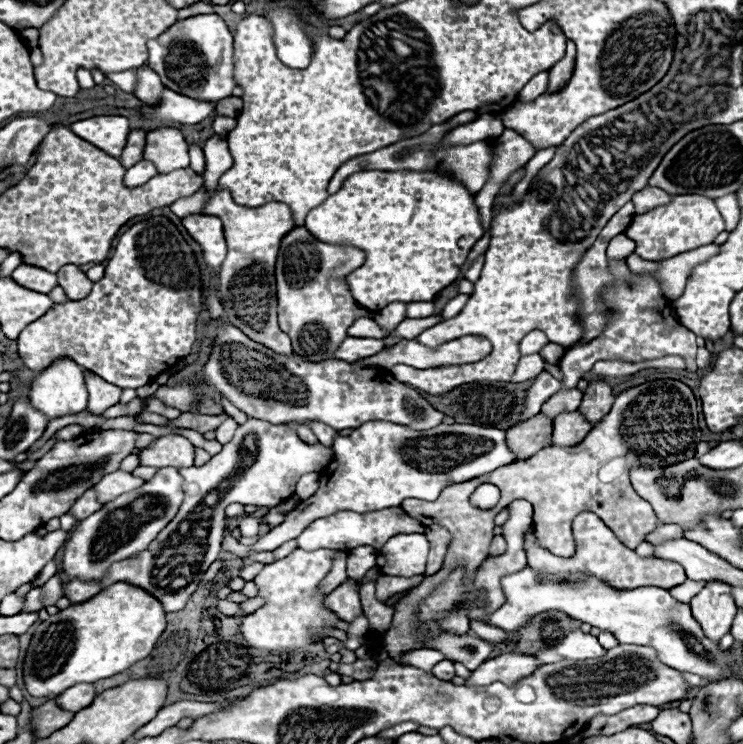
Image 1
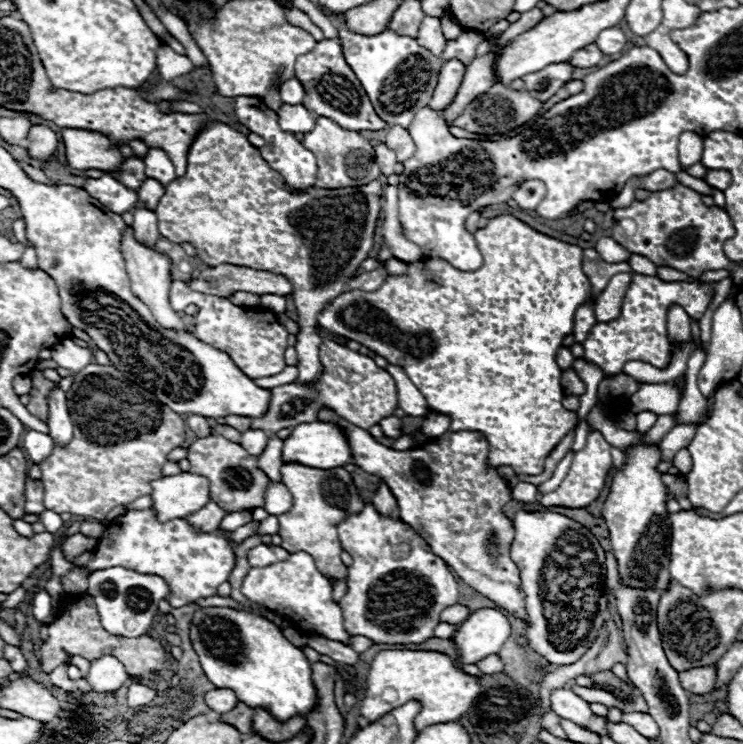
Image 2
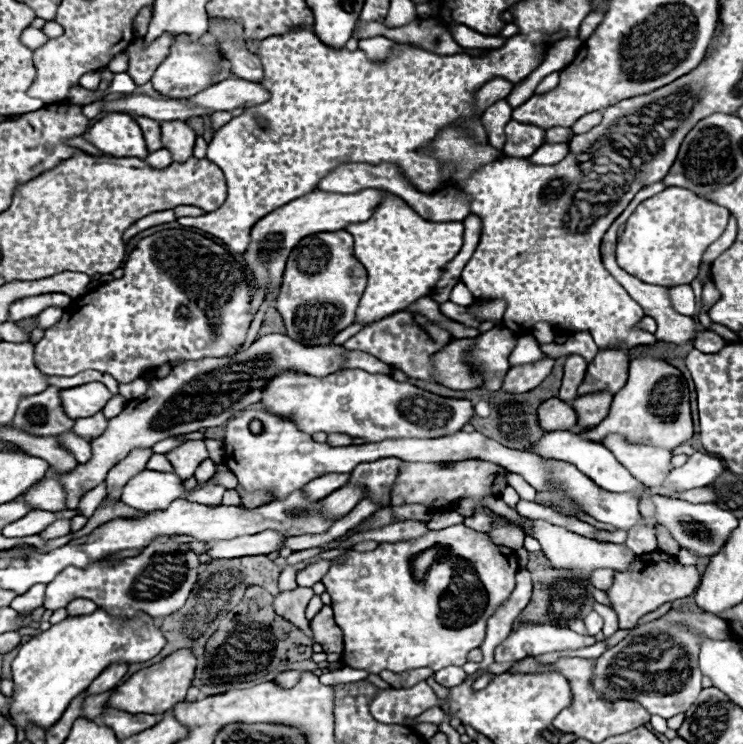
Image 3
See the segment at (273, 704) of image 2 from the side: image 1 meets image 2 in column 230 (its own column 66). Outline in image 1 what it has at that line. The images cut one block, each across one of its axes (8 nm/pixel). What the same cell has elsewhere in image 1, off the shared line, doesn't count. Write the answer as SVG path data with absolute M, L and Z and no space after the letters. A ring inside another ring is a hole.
M116 582L90 600L60 610L36 628L22 668L26 690L34 698L58 698L74 684L92 684L120 674L150 656L164 628L166 612L154 596Z

